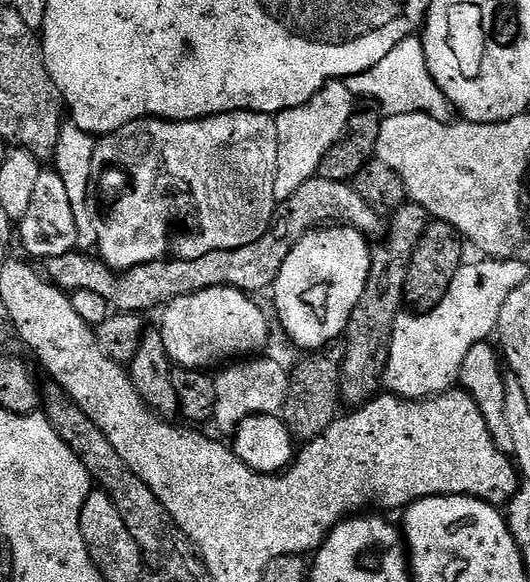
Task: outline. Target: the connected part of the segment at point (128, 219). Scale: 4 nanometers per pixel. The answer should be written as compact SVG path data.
M233 111L232 113L224 113L223 115L213 115L207 119L189 119L188 121L180 121L175 123L172 119L141 119L140 121L132 121L128 125L124 125L124 129L116 129L111 135L103 135L97 140L98 148L94 154L92 161L92 181L90 193L90 210L94 216L94 221L98 226L98 245L96 248L97 254L102 262L108 264L113 271L127 271L133 267L139 267L145 263L151 263L157 259L165 259L171 254L170 246L173 245L176 250L177 258L191 259L192 257L204 257L204 253L212 253L220 249L240 249L244 245L252 245L252 241L260 241L260 237L264 237L264 233L268 233L270 222L274 220L274 212L276 210L276 161L278 160L278 134L276 133L277 118L264 113L256 113L255 111Z

